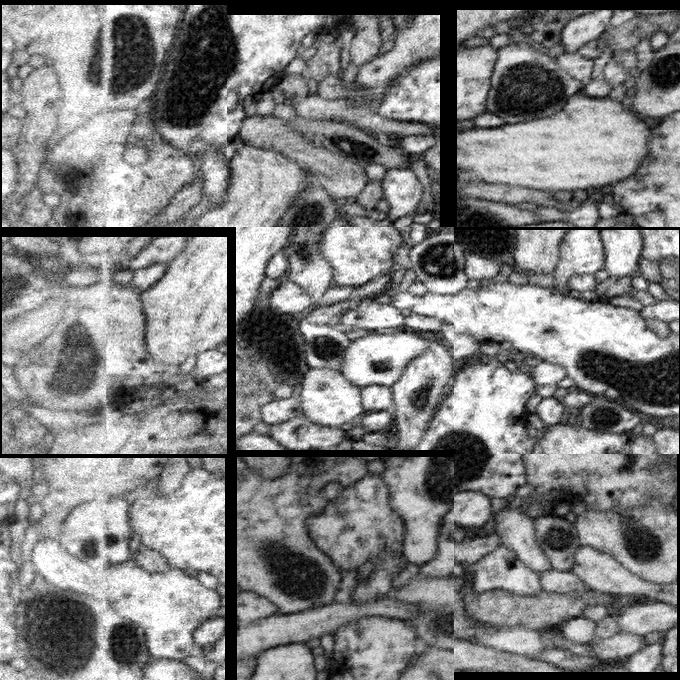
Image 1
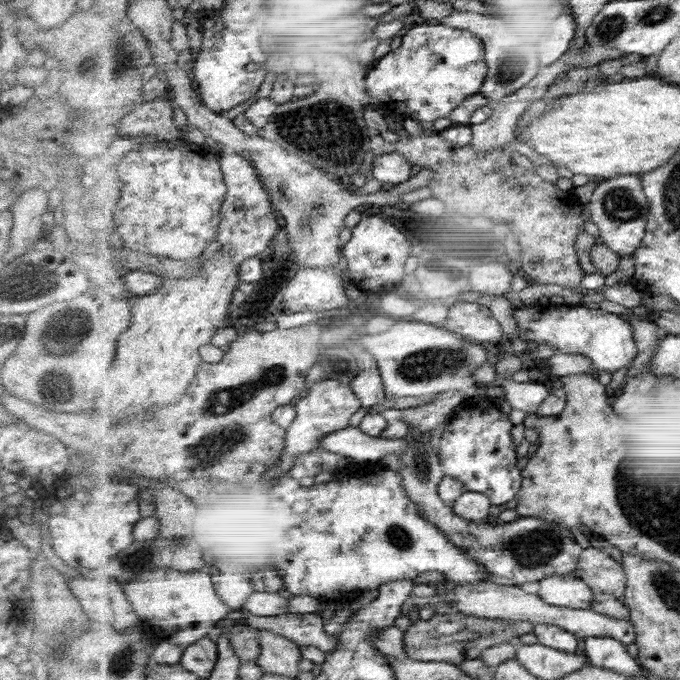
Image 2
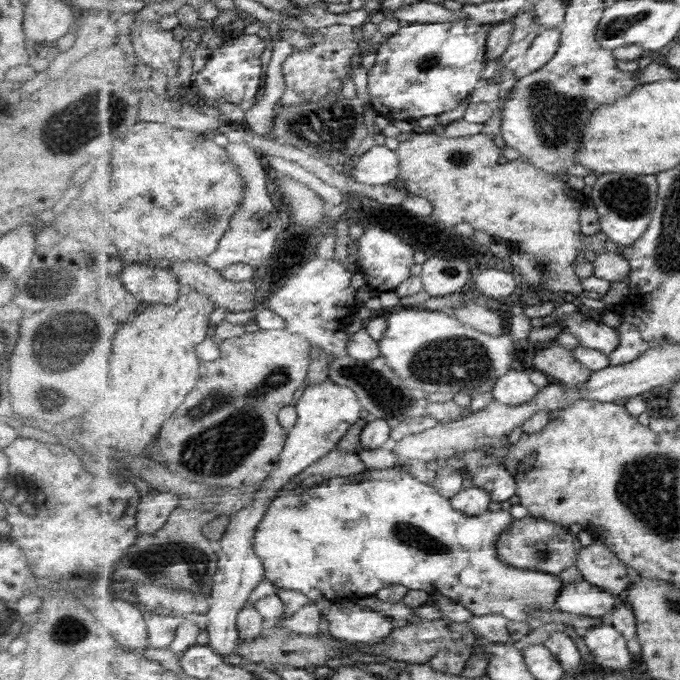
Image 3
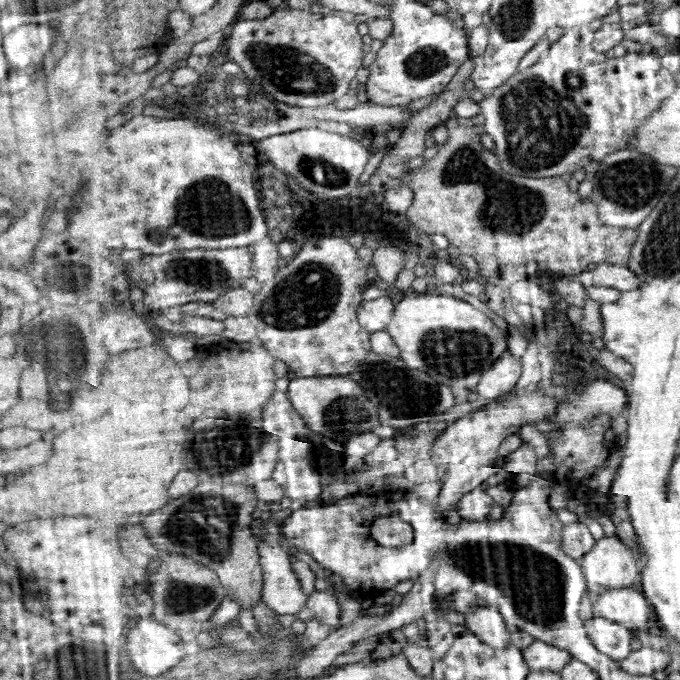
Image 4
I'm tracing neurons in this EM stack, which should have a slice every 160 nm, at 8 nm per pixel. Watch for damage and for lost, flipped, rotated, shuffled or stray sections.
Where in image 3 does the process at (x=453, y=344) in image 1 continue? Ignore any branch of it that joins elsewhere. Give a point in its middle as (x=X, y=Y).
(x=486, y=319)

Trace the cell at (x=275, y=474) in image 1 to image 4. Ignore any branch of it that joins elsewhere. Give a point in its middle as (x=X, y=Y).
(x=518, y=563)

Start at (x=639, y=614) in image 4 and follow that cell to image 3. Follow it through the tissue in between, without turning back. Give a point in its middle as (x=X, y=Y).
(x=585, y=598)

